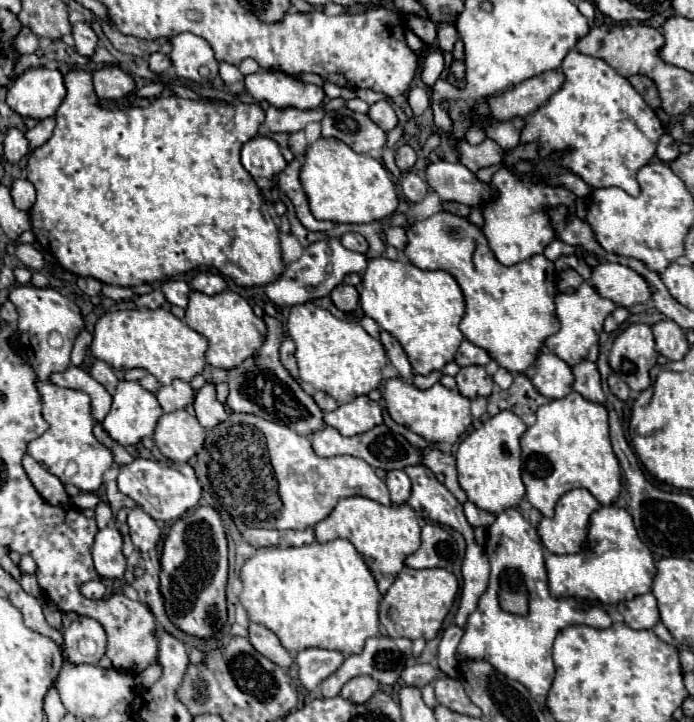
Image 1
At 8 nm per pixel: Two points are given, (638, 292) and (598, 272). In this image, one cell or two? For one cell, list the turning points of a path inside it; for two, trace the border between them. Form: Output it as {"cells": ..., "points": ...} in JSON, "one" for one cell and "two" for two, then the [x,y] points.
{"cells":"one","points":[[637,292],[612,276]]}

